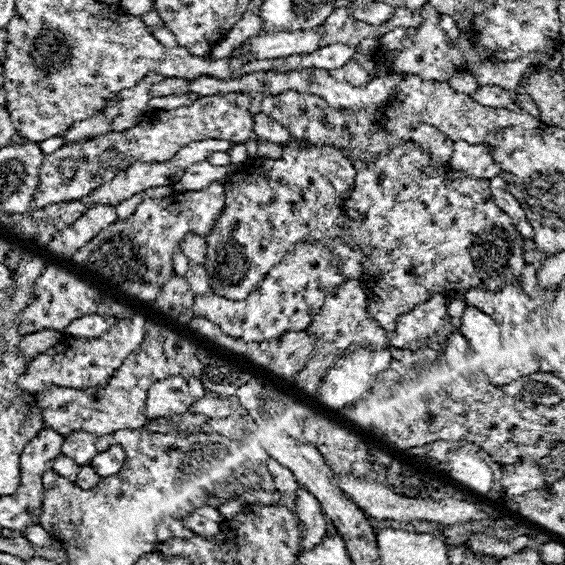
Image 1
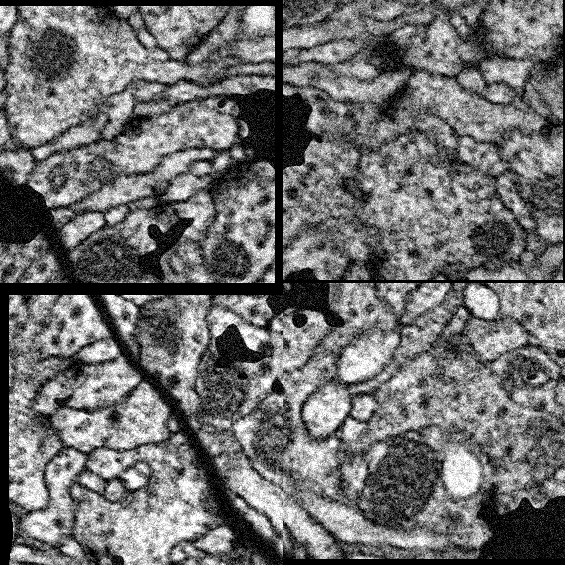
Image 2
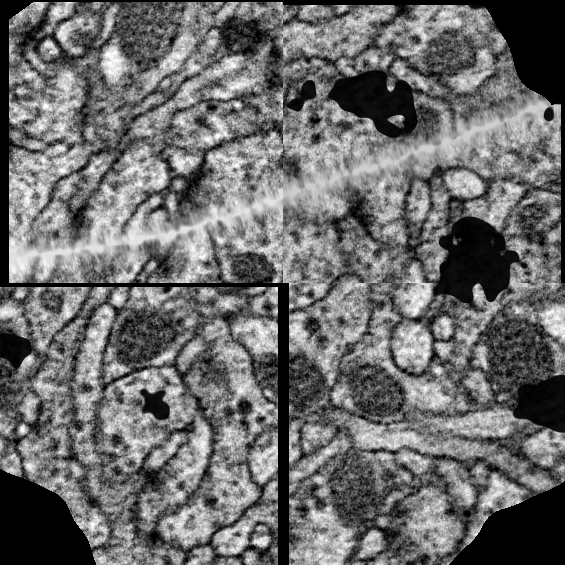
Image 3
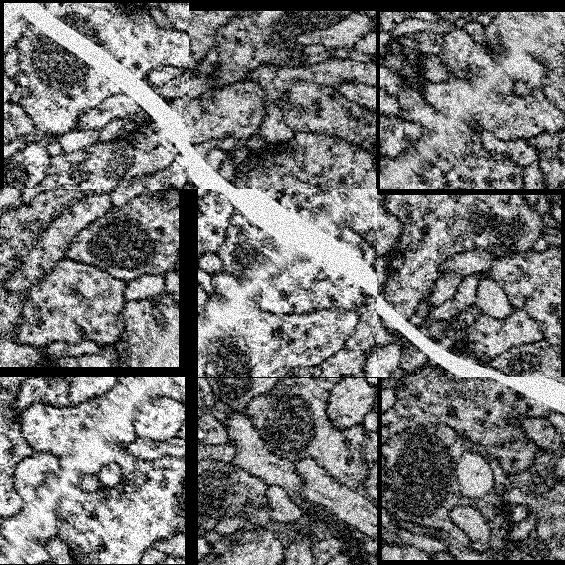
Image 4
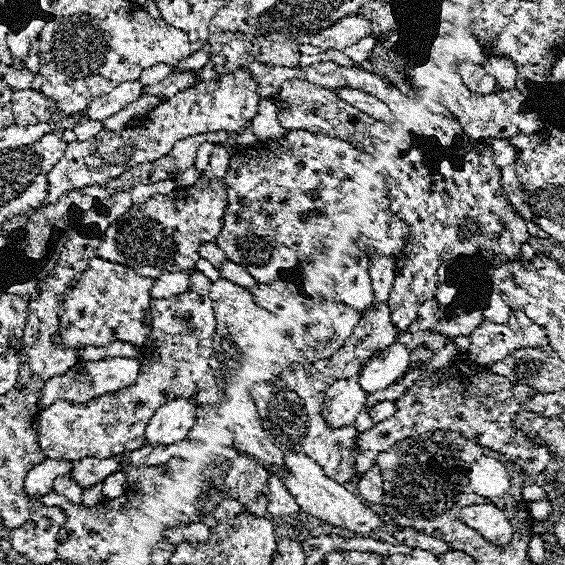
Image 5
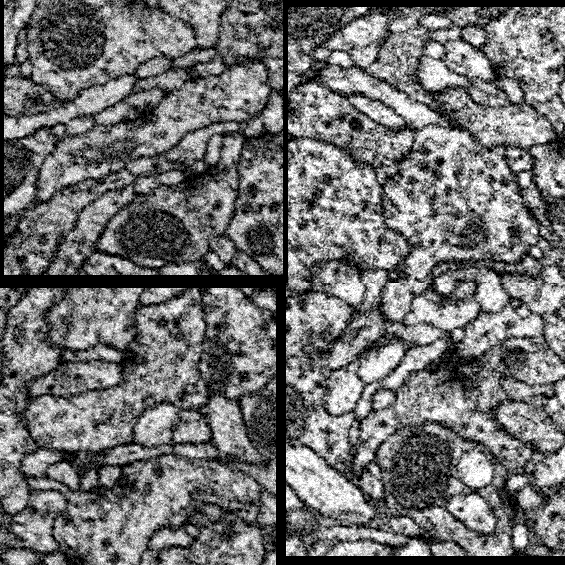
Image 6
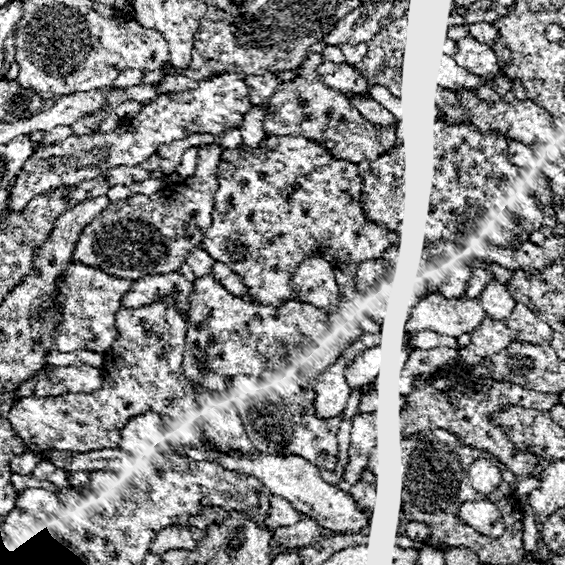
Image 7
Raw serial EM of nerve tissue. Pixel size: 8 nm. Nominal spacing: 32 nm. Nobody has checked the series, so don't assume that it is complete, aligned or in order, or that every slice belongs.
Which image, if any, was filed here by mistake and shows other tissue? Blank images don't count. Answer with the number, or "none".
none

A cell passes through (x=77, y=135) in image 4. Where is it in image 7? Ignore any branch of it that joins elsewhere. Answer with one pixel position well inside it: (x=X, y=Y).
(x=58, y=134)

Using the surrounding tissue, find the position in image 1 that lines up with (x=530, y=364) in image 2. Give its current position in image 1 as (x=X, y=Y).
(x=542, y=388)

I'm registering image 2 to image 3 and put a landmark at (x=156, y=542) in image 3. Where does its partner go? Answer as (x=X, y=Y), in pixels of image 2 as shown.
(x=43, y=423)

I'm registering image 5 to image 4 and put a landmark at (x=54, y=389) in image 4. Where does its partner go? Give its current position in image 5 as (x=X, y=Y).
(x=75, y=387)

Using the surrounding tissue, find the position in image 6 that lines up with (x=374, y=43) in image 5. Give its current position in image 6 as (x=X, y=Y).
(x=384, y=44)

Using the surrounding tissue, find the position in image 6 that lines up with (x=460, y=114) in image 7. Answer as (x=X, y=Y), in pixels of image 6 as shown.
(x=456, y=119)

